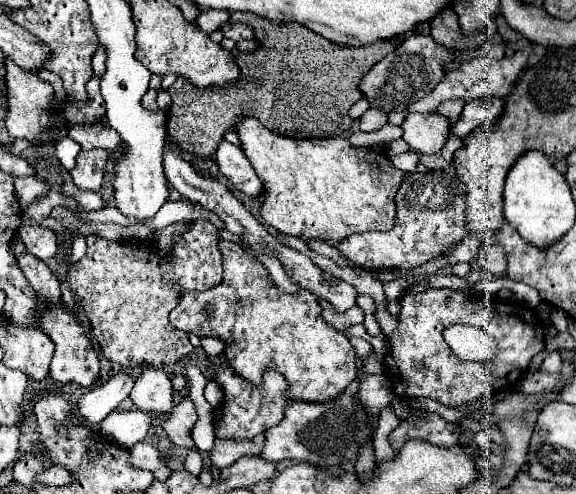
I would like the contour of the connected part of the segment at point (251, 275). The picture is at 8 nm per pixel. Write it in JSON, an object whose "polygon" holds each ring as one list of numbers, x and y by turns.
{"polygon":[[219,241,219,251,223,255,223,269,225,269,223,283,209,291,183,293,179,297,177,307,169,313,171,325,185,333,195,333,197,337,219,337,227,345,223,355,227,357,229,365,241,377,245,377,255,385,261,381,261,373,267,367,271,367,283,373,283,377,289,381,291,399,327,401,343,393,355,379,357,357,349,339,323,319,319,297,309,289,299,289,293,295,285,293,275,285,275,281,271,279,271,275,267,273,265,265,259,259,233,241]]}

